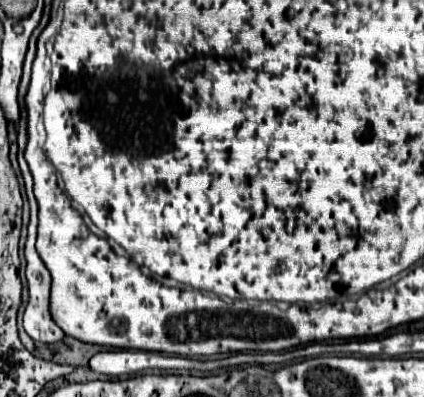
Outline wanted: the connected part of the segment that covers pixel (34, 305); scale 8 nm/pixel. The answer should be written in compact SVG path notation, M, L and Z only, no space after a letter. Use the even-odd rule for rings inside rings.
M27 240L25 244L25 260L27 260L27 284L29 284L29 302L23 314L25 332L43 344L55 344L65 338L63 330L51 320L49 312L49 288L51 274L47 272L43 260L35 250L35 240Z

